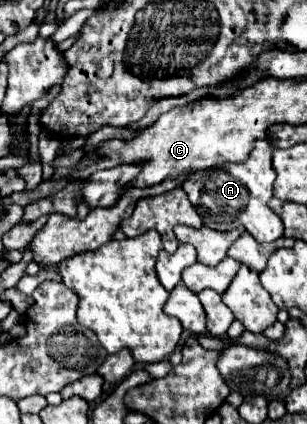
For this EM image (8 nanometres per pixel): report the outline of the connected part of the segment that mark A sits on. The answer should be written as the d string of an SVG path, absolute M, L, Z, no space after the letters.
M267 139L255 141L255 149L245 163L227 163L221 167L195 171L181 185L205 227L215 231L231 231L243 225L259 243L271 243L283 235L283 221L279 221L279 215L275 215L267 205L273 197L275 181L271 153L273 145Z

